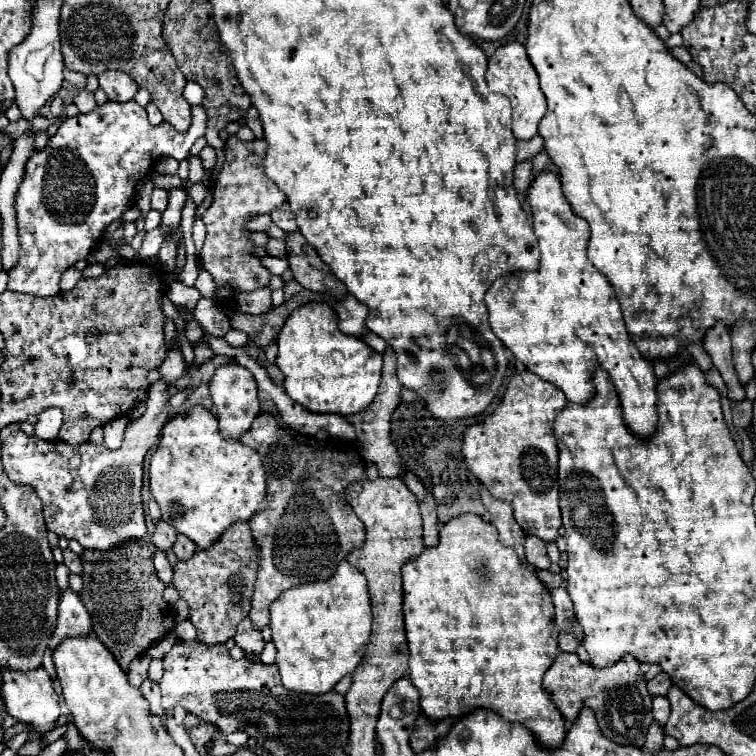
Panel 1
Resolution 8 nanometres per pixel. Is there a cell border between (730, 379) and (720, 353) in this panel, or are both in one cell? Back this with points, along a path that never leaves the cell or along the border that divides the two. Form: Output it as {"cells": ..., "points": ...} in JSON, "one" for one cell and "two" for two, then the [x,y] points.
{"cells":"one","points":[[725,366]]}

